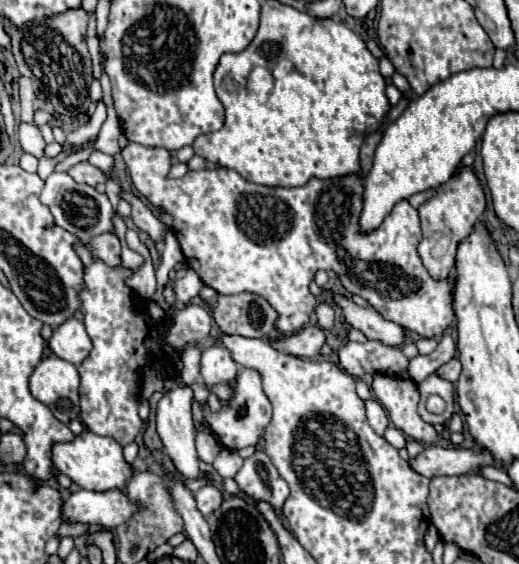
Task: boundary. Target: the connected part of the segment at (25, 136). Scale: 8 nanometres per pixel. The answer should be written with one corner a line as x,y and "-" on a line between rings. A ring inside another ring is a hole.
21,123
19,125
19,143
23,147
25,153
31,153
35,157
43,157
43,149
45,149
45,141
37,129
37,125
29,125
29,123

